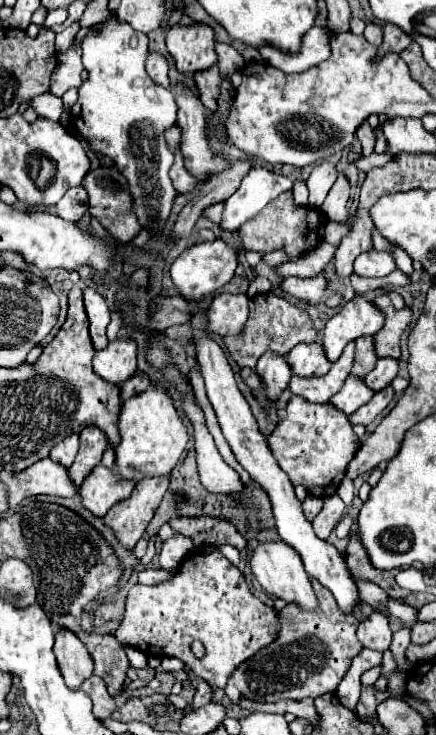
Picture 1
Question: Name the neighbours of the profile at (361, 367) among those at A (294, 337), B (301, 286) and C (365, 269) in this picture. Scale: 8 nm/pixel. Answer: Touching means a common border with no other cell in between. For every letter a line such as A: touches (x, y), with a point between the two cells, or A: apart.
A: apart
B: apart
C: apart

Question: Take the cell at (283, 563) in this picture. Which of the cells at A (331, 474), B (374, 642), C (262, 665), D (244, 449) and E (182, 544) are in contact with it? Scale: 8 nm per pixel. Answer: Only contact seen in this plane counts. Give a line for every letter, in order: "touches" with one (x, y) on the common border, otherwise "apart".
A: apart
B: apart
C: touches (315, 596)
D: touches (299, 556)
E: apart

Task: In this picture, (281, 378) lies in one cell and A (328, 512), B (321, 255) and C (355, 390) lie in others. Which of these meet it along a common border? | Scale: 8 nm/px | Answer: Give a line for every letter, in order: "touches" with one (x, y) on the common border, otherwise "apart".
A: apart
B: apart
C: apart

